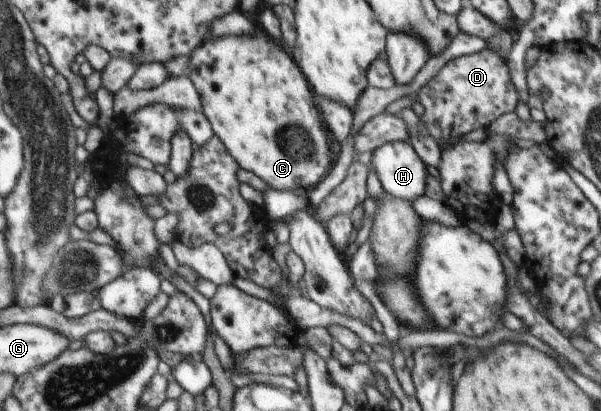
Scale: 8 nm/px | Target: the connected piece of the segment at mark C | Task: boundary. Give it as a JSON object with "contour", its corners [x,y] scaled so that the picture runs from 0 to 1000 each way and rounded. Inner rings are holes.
{"contour":[[[426,73],[426,83],[413,83],[413,88],[373,88],[373,92],[359,92],[359,97],[344,97],[334,105],[321,122],[316,141],[316,161],[313,161],[313,187],[323,212],[329,234],[333,234],[336,253],[336,273],[353,307],[356,328],[366,341],[368,350],[376,360],[376,367],[386,380],[389,394],[399,404],[403,414],[423,418],[423,428],[429,428],[433,438],[439,438],[449,460],[463,465],[486,465],[509,462],[514,453],[529,448],[536,433],[542,431],[547,411],[552,404],[556,380],[549,370],[546,355],[546,336],[542,316],[536,307],[532,292],[532,273],[529,273],[526,253],[526,234],[522,231],[507,182],[499,173],[499,165],[486,146],[481,122],[469,114],[461,102],[456,102],[436,73]]]}

